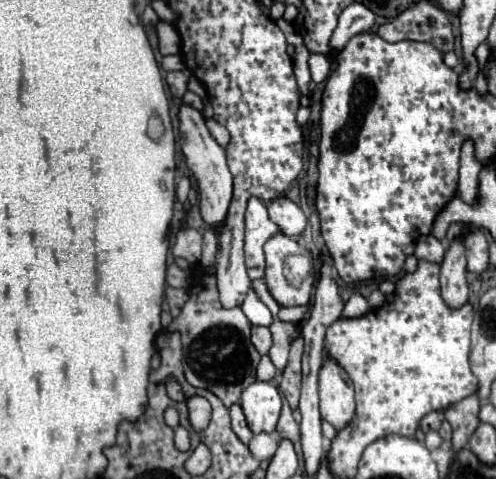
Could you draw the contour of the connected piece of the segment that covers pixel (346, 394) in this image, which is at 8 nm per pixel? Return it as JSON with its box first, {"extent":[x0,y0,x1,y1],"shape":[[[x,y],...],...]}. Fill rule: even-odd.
{"extent":[320,358,354,430],"shape":[[[324,358],[320,370],[320,412],[326,422],[336,430],[342,430],[354,418],[354,386],[348,374],[332,360]]]}

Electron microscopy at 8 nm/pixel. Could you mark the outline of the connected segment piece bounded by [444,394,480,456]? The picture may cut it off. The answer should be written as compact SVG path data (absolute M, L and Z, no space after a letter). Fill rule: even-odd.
M476 394L452 404L448 410L444 410L446 420L452 426L452 450L454 456L464 448L472 436L472 432L478 428L478 410L480 410L480 400Z

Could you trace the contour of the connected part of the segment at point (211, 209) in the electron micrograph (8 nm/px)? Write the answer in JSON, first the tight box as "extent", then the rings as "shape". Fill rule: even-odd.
{"extent":[178,104,232,230],"shape":[[[180,104],[178,118],[180,118],[180,148],[182,148],[182,154],[186,158],[186,164],[192,172],[192,176],[196,178],[196,184],[198,184],[202,218],[208,226],[212,226],[216,230],[224,222],[230,200],[232,200],[232,174],[226,166],[226,152],[220,144],[216,144],[216,140],[212,140],[200,110],[196,110],[194,106],[188,106],[188,104]]]}

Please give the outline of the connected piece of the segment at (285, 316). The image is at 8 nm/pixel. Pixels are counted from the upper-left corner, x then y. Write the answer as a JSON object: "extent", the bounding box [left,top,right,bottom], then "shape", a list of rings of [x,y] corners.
{"extent":[278,306,310,324],"shape":[[[282,306],[280,312],[278,312],[278,318],[284,320],[284,322],[294,322],[294,324],[298,324],[308,310],[310,310],[310,306],[292,306],[292,308],[284,308],[284,306]]]}

